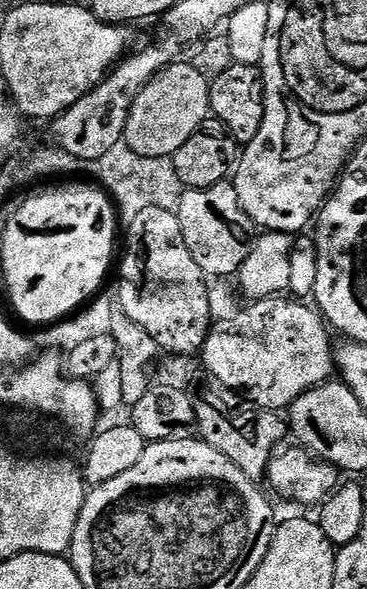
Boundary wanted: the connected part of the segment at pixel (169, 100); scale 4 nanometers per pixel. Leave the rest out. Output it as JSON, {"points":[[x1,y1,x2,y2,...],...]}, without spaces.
{"points":[[167,65,161,73,149,81,136,95,136,103,132,103,132,111,128,115,125,142,142,157,173,158,174,153,193,133,203,128,202,120,211,116,210,81,200,75,199,66]]}

